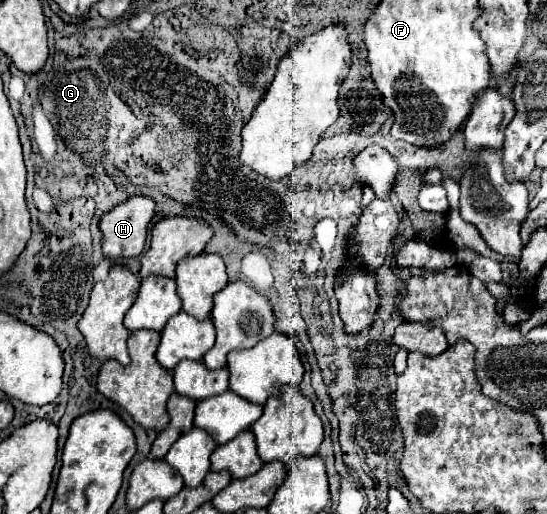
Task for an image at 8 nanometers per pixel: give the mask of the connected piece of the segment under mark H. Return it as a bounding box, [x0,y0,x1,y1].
[101,195,155,259]

